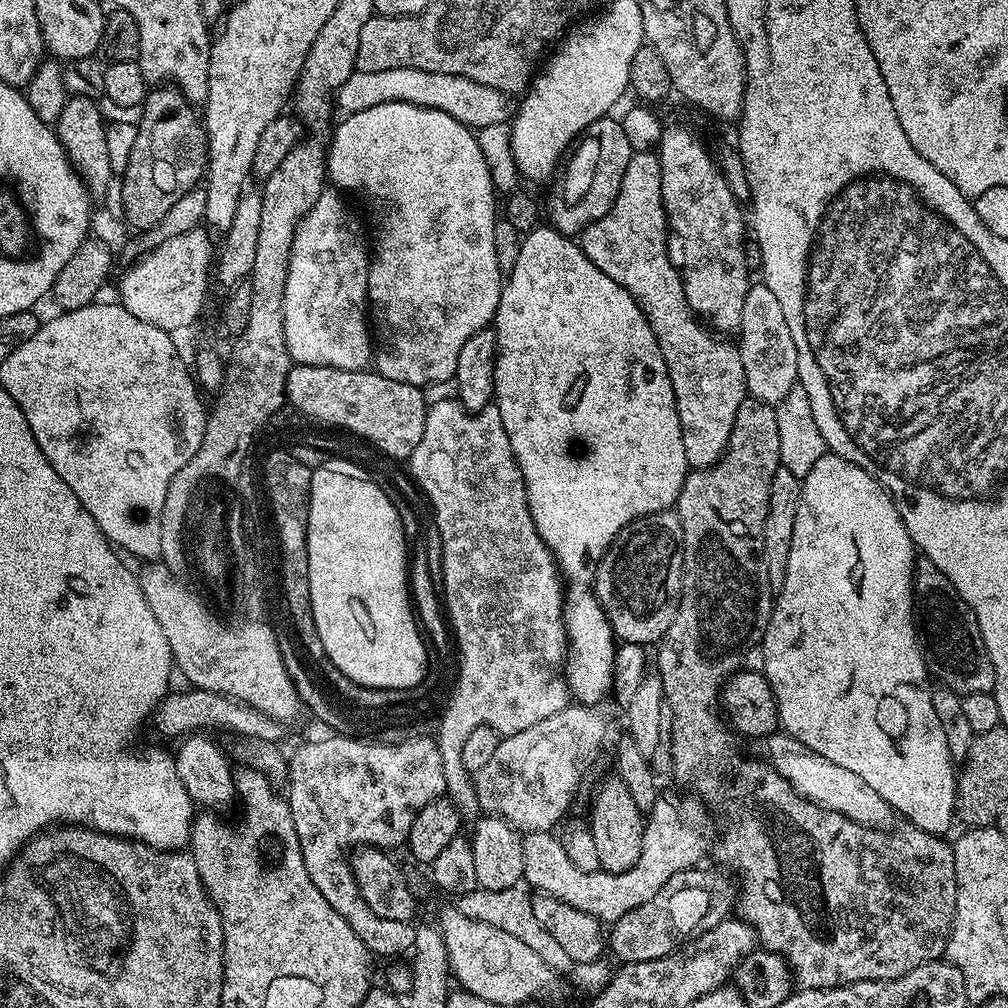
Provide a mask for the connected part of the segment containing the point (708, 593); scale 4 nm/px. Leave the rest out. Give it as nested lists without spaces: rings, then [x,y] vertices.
[[[747,395],[742,406],[738,406],[738,414],[734,414],[734,430],[730,430],[730,442],[717,464],[708,468],[689,471],[684,480],[682,490],[674,505],[676,517],[682,522],[682,538],[684,539],[684,582],[680,586],[680,605],[676,611],[674,622],[670,622],[670,630],[658,642],[654,652],[654,668],[664,686],[664,702],[667,715],[672,715],[672,768],[676,776],[684,784],[692,784],[696,780],[696,788],[704,796],[709,796],[722,811],[728,815],[728,825],[724,828],[724,840],[717,839],[714,844],[715,863],[731,870],[738,877],[738,916],[745,920],[756,931],[756,939],[769,952],[776,952],[788,964],[793,981],[801,989],[805,988],[843,988],[845,984],[857,984],[867,980],[893,980],[902,978],[902,974],[910,974],[923,964],[941,959],[948,951],[948,935],[956,913],[956,871],[954,870],[954,854],[952,844],[944,841],[943,835],[935,836],[923,832],[920,828],[903,826],[893,832],[878,828],[863,828],[858,822],[846,818],[837,812],[820,808],[809,800],[799,796],[788,785],[788,780],[776,773],[776,769],[767,763],[743,760],[740,748],[736,745],[738,736],[726,723],[722,715],[722,689],[729,678],[741,671],[744,655],[751,648],[763,641],[768,619],[772,616],[774,589],[768,581],[764,565],[764,523],[766,510],[770,502],[770,482],[774,482],[774,474],[782,467],[780,463],[780,443],[778,442],[778,418],[773,405],[755,400]]]

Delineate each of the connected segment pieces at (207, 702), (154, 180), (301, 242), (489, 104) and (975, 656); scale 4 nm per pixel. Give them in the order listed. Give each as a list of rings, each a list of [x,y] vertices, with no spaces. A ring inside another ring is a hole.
[[[188,688],[186,692],[169,693],[159,705],[152,716],[152,723],[157,732],[168,738],[180,738],[190,733],[206,730],[208,726],[218,726],[234,732],[238,732],[242,738],[254,740],[279,741],[281,725],[277,721],[269,720],[256,708],[248,704],[232,700],[228,696],[217,692],[202,691],[200,689]]]
[[[171,86],[153,87],[138,115],[138,139],[122,174],[122,206],[123,219],[143,230],[162,222],[170,214],[170,206],[205,179],[208,138],[197,109]]]
[[[325,190],[320,193],[312,204],[311,210],[300,219],[300,225],[296,227],[294,242],[290,250],[290,266],[286,274],[286,290],[284,291],[284,333],[286,334],[286,346],[293,361],[306,366],[330,366],[338,370],[354,370],[363,372],[374,360],[374,336],[368,333],[368,320],[370,324],[370,251],[368,244],[364,241],[364,232],[360,229],[360,220],[348,209],[348,204],[335,191]]]
[[[395,68],[394,70],[376,70],[374,72],[357,72],[350,74],[342,86],[338,86],[334,104],[341,113],[351,114],[370,110],[370,106],[382,106],[386,102],[406,102],[423,108],[442,110],[458,122],[468,125],[473,130],[486,126],[503,124],[509,119],[509,97],[496,88],[482,82],[474,82],[465,76],[438,74],[430,70],[413,68]]]
[[[923,558],[917,559],[916,569],[912,572],[912,619],[916,622],[924,665],[937,685],[954,690],[960,697],[995,693],[994,662],[990,662],[972,607],[958,590],[954,590],[954,582],[950,582],[934,562]]]

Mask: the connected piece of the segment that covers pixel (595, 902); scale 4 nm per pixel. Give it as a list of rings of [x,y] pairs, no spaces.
[[[661,795],[647,813],[644,826],[644,841],[640,861],[622,874],[606,871],[587,872],[570,862],[566,850],[560,844],[559,835],[552,832],[526,832],[524,842],[523,883],[537,893],[553,896],[576,910],[583,910],[601,922],[614,922],[622,914],[630,914],[642,902],[650,902],[674,874],[697,867],[704,855],[709,855],[714,844],[712,828],[704,816],[684,808],[680,800]]]

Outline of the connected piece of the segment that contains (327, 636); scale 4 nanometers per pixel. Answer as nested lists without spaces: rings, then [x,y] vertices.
[[[317,467],[310,482],[306,525],[310,602],[318,638],[322,638],[330,662],[334,662],[346,678],[354,678],[354,682],[362,686],[411,690],[420,686],[428,668],[429,649],[410,599],[410,544],[393,502],[372,484],[360,484],[360,480],[348,480],[348,476],[336,476],[336,472],[321,472]]]

